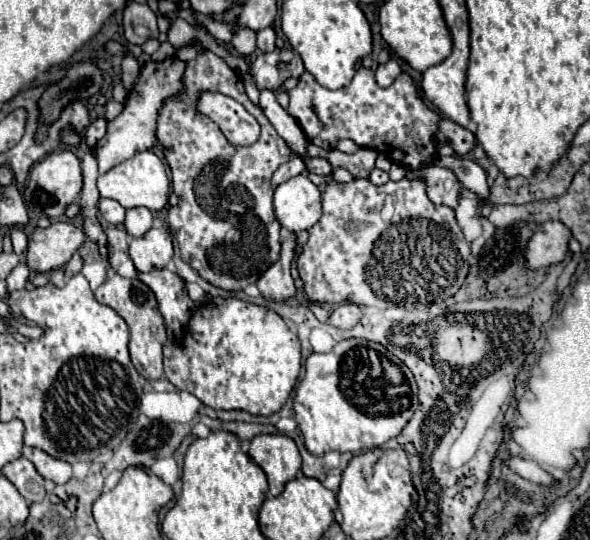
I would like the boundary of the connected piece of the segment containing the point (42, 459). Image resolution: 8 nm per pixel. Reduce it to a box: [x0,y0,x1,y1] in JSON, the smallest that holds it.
[23,446,71,484]

